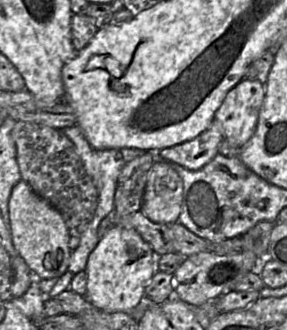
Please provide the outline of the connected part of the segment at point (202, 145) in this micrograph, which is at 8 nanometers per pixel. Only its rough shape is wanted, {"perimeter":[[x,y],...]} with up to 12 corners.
{"perimeter":[[221,123],[194,139],[159,150],[156,157],[196,171],[217,154]]}

